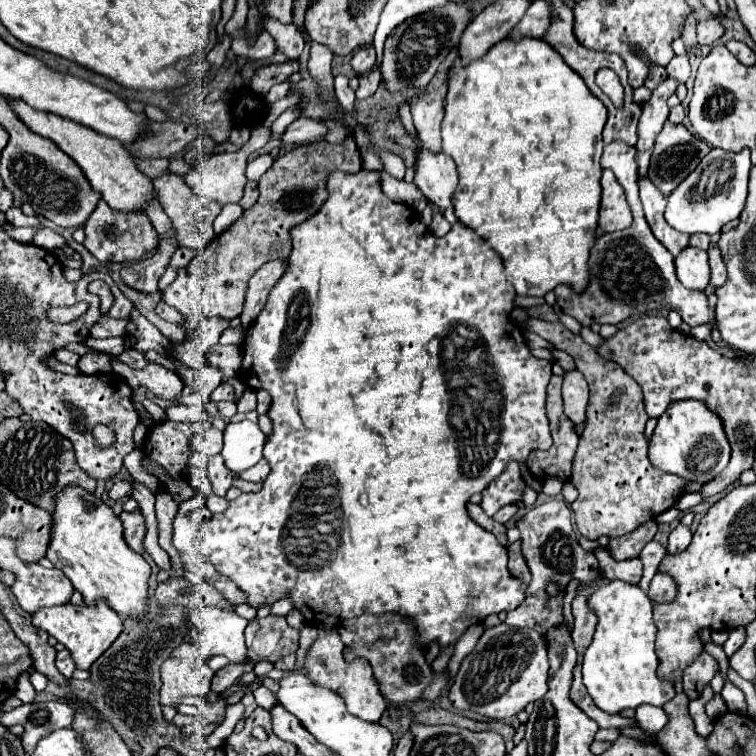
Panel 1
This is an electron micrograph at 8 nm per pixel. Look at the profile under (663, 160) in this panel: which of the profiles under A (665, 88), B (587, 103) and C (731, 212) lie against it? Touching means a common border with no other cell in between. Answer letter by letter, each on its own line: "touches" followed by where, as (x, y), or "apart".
A: touches (652, 148)
B: apart
C: touches (689, 173)

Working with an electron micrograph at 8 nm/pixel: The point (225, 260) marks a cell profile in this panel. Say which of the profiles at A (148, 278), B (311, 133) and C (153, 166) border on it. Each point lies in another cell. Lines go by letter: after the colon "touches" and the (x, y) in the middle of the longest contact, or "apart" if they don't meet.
A: apart
B: touches (314, 140)
C: apart

